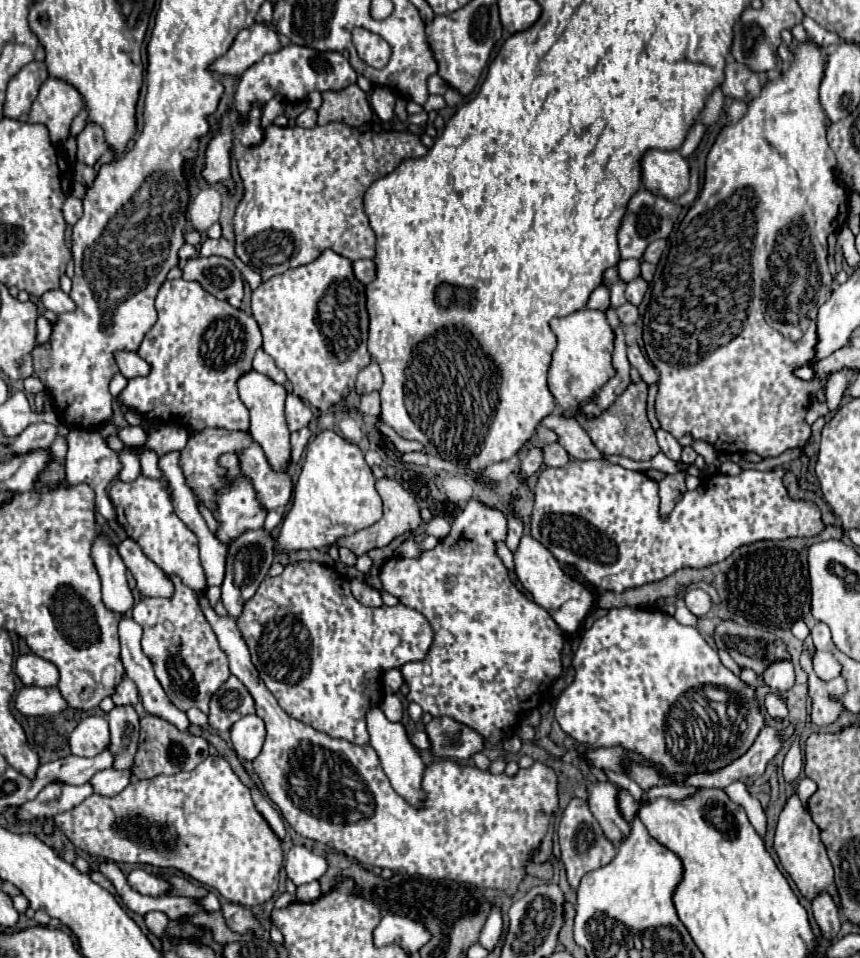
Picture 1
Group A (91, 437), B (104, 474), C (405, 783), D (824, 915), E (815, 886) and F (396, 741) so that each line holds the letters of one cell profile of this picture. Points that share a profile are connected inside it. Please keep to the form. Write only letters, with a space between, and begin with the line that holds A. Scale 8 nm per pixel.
A B
C F
D
E

